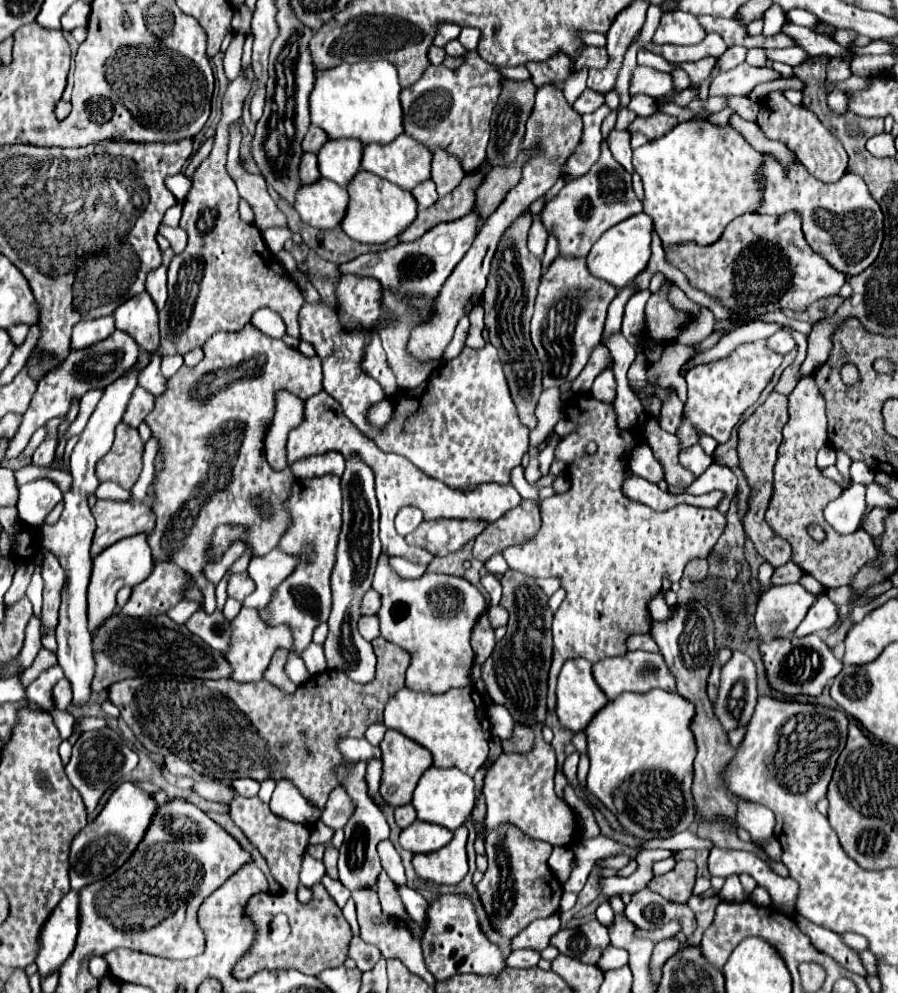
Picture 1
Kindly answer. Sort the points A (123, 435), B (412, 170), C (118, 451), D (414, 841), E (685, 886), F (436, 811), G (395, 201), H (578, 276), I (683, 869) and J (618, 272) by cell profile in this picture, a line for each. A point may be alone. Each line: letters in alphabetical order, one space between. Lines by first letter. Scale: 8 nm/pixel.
A C
B
D
E I
F
G
H
J

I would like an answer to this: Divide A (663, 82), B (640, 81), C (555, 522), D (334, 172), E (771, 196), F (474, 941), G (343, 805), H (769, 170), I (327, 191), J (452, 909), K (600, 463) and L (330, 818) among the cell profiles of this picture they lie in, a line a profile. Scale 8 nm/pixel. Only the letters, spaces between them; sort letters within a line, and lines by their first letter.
A B
C K
D
E H
F J
G L
I

